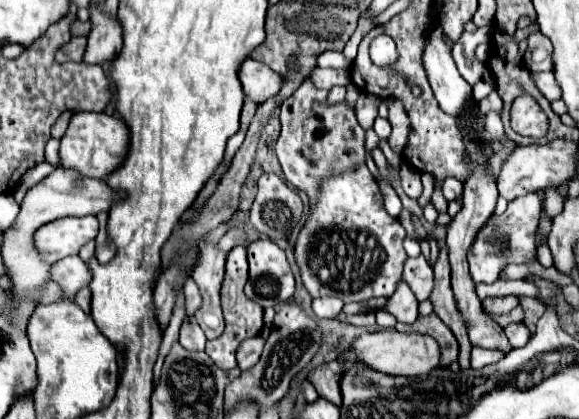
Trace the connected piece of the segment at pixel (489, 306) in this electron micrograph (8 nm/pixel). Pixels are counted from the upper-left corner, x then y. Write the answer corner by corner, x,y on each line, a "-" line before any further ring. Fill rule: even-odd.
496,296
496,298
486,298
482,304
484,304
484,310
490,314
508,314
510,310
518,306
518,298
516,296

